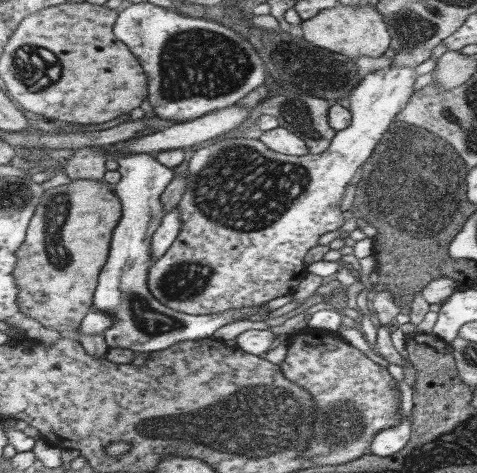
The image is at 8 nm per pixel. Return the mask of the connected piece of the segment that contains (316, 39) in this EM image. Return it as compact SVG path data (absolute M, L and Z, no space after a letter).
M338 2L332 8L320 10L309 20L301 21L301 27L304 41L354 60L360 56L379 58L386 53L392 42L384 15L368 2L360 2L358 5L342 5Z

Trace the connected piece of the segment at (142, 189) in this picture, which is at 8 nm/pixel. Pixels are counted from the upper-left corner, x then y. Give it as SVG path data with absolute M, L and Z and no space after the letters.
M144 152L142 154L124 154L124 156L116 156L114 154L112 157L118 162L120 166L118 171L122 175L120 182L112 186L114 193L122 202L122 216L116 227L114 227L109 257L100 271L98 284L93 294L93 310L109 315L114 321L114 325L110 325L108 329L102 332L108 348L126 348L126 350L140 353L159 352L174 346L174 344L178 344L178 342L212 337L212 334L218 328L238 320L248 319L250 315L262 309L265 303L260 304L260 306L252 306L252 308L242 308L243 310L240 311L221 313L220 315L186 315L175 312L156 300L156 297L150 293L147 285L149 268L153 265L152 257L150 257L150 252L152 252L150 244L152 244L152 234L156 232L156 228L160 226L165 215L160 196L164 194L164 190L170 185L174 173L172 169L167 168L164 164L160 164L152 154L144 154Z

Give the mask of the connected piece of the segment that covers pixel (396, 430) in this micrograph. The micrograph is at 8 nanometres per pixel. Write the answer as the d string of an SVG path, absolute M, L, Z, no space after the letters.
M398 407L400 414L400 425L384 429L374 436L374 440L370 443L370 450L368 452L376 456L387 457L391 454L397 453L403 449L410 440L412 425L408 418L402 413L402 408Z

